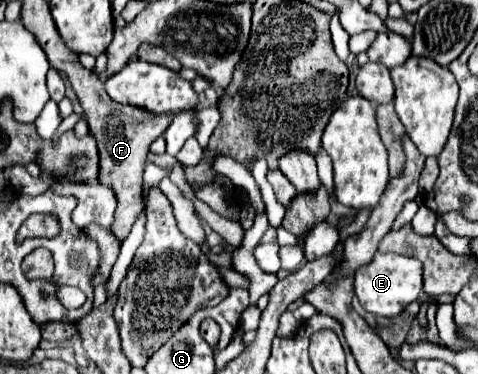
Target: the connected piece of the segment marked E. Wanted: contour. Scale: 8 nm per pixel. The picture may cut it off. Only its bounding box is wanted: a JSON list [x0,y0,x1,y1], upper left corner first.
[355,253,423,317]

